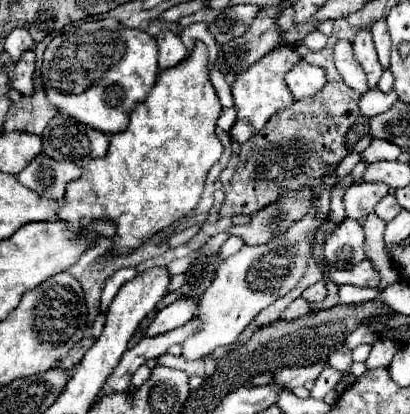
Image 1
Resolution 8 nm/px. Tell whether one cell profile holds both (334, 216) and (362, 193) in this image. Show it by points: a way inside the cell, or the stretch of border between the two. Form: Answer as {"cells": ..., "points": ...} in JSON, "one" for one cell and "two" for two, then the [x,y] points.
{"cells":"two","points":[[347,217],[346,210],[344,208],[344,194],[346,193],[346,190],[348,190],[348,188],[350,188],[350,186],[353,186],[354,184]]}

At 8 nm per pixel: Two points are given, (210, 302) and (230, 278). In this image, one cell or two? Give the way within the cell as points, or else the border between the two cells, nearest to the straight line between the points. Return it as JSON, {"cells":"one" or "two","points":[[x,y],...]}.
{"cells":"one","points":[[226,293]]}

